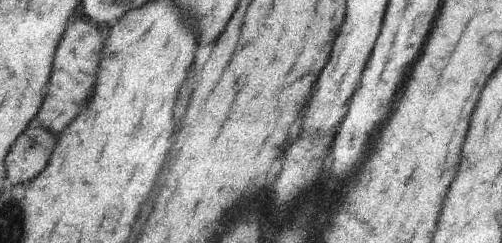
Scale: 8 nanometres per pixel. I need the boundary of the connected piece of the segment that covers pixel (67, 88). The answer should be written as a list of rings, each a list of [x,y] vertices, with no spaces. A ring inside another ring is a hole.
[[[87,21],[69,23],[69,31],[65,31],[65,39],[61,39],[61,47],[57,47],[57,63],[53,69],[49,95],[45,97],[45,107],[39,113],[40,124],[49,131],[61,133],[63,129],[67,129],[87,105],[89,97],[93,95],[103,43],[105,39],[95,25]]]

